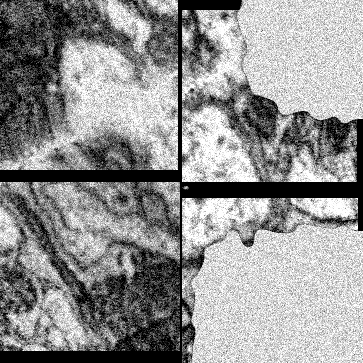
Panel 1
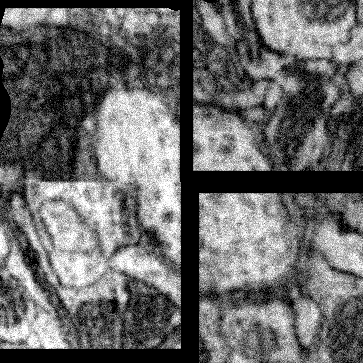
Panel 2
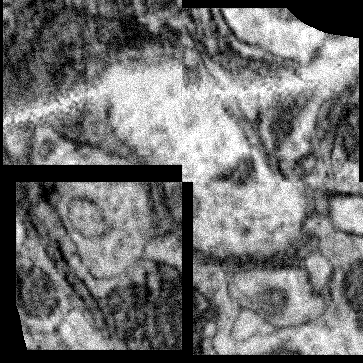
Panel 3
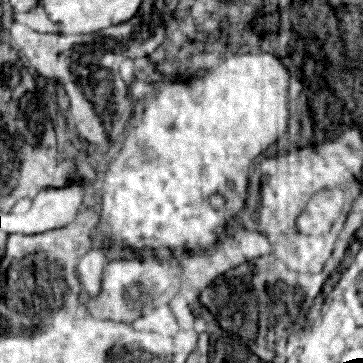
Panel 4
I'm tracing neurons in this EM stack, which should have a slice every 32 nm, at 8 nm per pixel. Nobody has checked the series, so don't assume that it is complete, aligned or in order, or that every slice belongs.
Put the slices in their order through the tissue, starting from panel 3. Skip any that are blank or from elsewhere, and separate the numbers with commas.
3, 4, 2, 1

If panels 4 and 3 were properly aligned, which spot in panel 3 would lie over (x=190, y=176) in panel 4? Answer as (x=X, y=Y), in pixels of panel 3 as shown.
(x=215, y=182)

